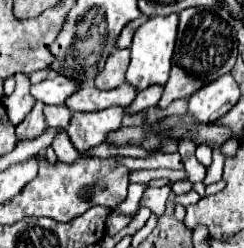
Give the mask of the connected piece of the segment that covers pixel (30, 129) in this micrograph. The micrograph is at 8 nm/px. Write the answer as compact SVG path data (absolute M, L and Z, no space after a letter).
M36 103L34 109L30 111L30 115L16 125L16 139L24 141L24 139L36 139L44 133L46 129L46 121L44 121L44 113L42 113L44 103Z

